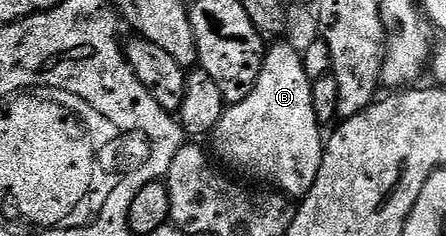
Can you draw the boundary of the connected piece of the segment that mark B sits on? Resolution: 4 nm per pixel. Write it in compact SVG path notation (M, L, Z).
M280 40L267 47L258 80L246 100L231 103L225 109L222 120L210 135L210 143L212 142L214 154L216 149L217 159L225 158L230 165L269 182L264 184L289 199L302 200L310 192L310 188L314 188L314 180L318 180L318 168L322 168L326 138L323 133L320 135L322 124L318 116L314 116L313 79L307 76L301 51L296 51L290 43L284 41L288 40Z

